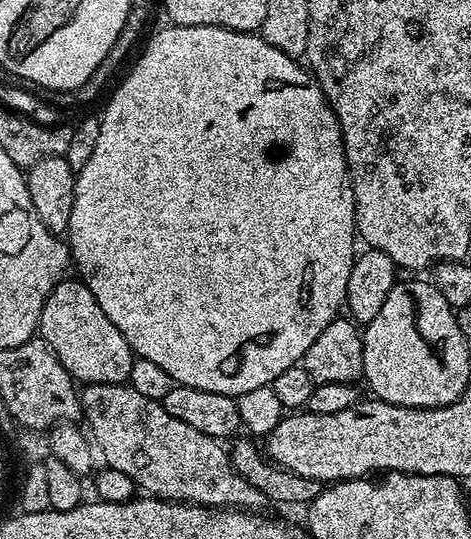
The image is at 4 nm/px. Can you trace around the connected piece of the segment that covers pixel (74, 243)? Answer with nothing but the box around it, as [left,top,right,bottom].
[66,25,358,397]

